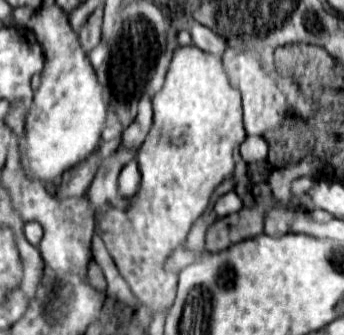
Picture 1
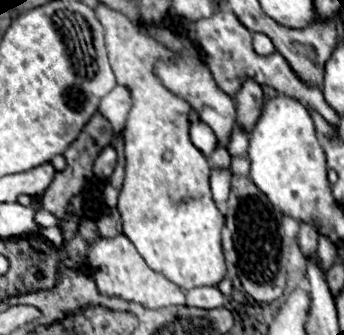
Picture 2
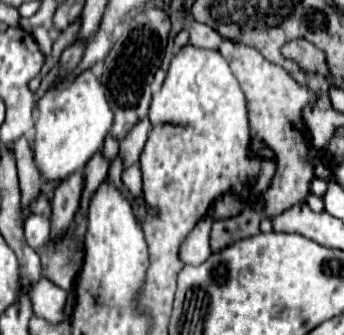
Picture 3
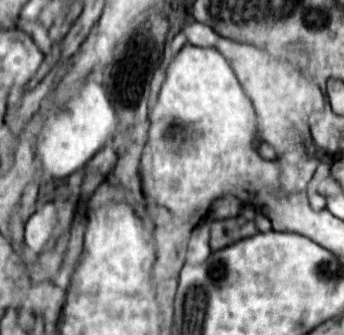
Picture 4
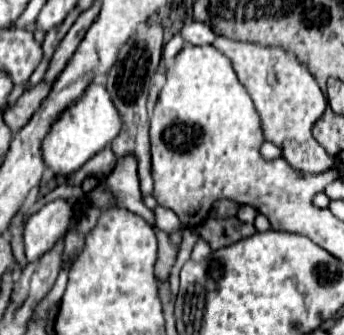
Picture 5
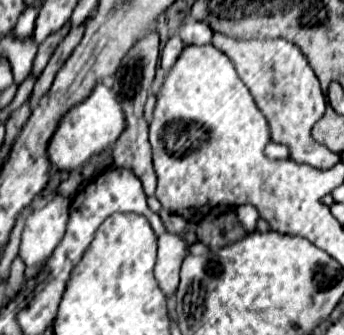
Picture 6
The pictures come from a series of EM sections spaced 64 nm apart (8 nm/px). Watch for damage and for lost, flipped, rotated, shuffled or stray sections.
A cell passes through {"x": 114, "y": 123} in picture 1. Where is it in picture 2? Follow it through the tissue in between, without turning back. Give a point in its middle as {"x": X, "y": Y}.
{"x": 239, "y": 165}

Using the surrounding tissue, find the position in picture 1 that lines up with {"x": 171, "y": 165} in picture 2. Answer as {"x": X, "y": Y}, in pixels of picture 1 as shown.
{"x": 172, "y": 170}

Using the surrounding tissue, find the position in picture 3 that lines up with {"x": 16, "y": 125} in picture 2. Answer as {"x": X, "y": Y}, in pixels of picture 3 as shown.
{"x": 288, "y": 280}

